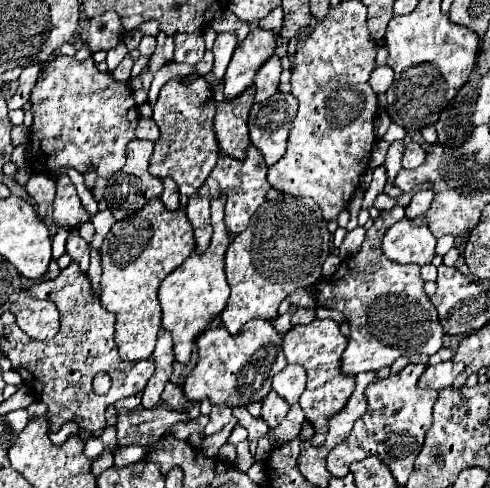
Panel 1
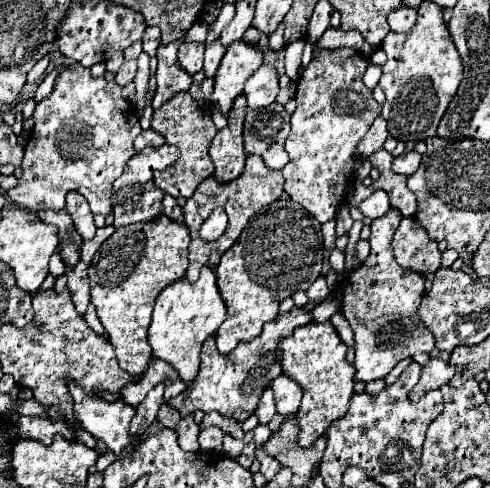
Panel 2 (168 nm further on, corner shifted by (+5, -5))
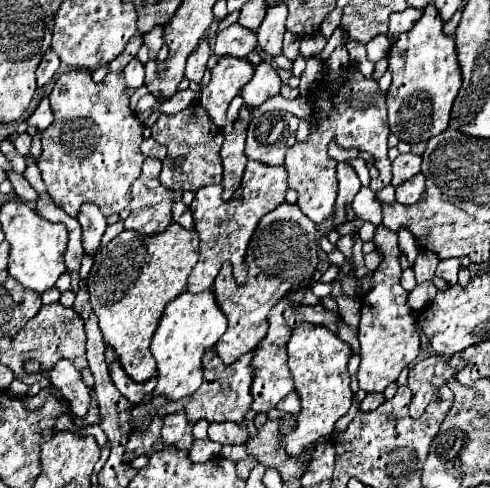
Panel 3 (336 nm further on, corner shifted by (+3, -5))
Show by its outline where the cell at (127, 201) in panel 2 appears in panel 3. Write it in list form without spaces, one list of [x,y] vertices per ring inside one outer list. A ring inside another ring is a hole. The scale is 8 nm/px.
[[[145,159],[139,179],[131,185],[131,213],[125,219],[125,229],[135,229],[147,235],[161,233],[171,223],[171,207],[182,198],[182,191],[165,189],[159,183],[161,161]]]

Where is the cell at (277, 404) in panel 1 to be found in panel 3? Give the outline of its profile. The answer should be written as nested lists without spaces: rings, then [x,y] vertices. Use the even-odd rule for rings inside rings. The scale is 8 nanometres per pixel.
[[[285,299],[279,301],[279,305],[275,305],[269,313],[269,333],[267,337],[259,343],[259,347],[255,349],[255,357],[251,361],[251,367],[255,369],[255,377],[253,377],[253,385],[251,385],[251,393],[253,393],[253,405],[251,409],[255,413],[269,413],[271,409],[275,409],[275,405],[293,391],[293,379],[287,367],[287,351],[285,345],[289,341],[291,329],[287,327],[285,319],[283,319],[283,311],[289,307],[289,303]]]

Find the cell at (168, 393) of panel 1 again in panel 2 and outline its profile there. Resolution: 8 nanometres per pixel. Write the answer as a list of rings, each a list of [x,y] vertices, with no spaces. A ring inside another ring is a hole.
[[[163,403],[163,405],[161,405],[161,409],[159,409],[157,419],[159,419],[159,423],[161,423],[163,427],[175,429],[175,427],[179,425],[179,421],[181,421],[181,415],[177,413],[177,409],[173,409],[173,407],[169,407],[167,403]]]

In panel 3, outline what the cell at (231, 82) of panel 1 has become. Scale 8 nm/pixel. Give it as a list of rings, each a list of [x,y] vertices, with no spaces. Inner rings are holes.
[[[223,55],[211,71],[211,81],[201,91],[201,105],[217,127],[227,123],[227,107],[231,99],[247,85],[253,77],[253,65],[247,59]]]

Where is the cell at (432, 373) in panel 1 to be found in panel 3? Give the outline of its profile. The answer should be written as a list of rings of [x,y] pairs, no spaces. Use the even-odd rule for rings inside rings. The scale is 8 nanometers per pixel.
[[[427,357],[419,361],[415,367],[411,367],[409,389],[413,391],[413,399],[409,405],[409,415],[413,419],[421,417],[437,387],[445,385],[447,379],[451,379],[453,375],[455,375],[455,369],[441,357]]]

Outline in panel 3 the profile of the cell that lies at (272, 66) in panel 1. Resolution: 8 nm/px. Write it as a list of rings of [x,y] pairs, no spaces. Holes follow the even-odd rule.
[[[261,61],[255,67],[253,79],[241,89],[241,95],[247,107],[259,107],[267,99],[279,95],[279,89],[281,89],[281,79],[277,75],[277,69],[271,63]]]

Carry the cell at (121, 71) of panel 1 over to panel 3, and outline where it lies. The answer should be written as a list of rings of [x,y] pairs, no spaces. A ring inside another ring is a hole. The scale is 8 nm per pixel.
[[[131,59],[127,63],[127,67],[123,69],[123,75],[125,75],[125,81],[127,81],[127,87],[131,89],[137,89],[143,85],[143,77],[145,77],[145,67],[141,61],[137,59]]]

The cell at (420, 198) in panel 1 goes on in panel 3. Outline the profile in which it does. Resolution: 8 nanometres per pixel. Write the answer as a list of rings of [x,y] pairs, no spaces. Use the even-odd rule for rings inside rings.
[[[419,173],[411,177],[411,181],[405,181],[405,185],[397,187],[397,201],[403,205],[411,205],[421,197],[423,189],[425,189],[425,177]]]

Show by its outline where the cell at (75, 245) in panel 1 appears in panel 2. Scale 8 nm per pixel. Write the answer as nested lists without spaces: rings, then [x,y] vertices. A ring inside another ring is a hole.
[[[77,263],[77,269],[67,269],[67,289],[73,297],[73,303],[77,307],[77,313],[83,317],[89,307],[89,279],[87,279],[87,265]]]

